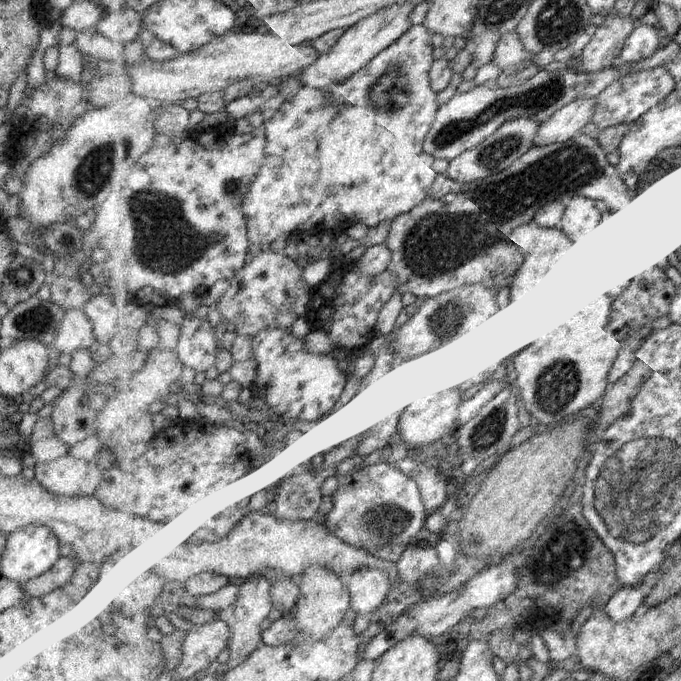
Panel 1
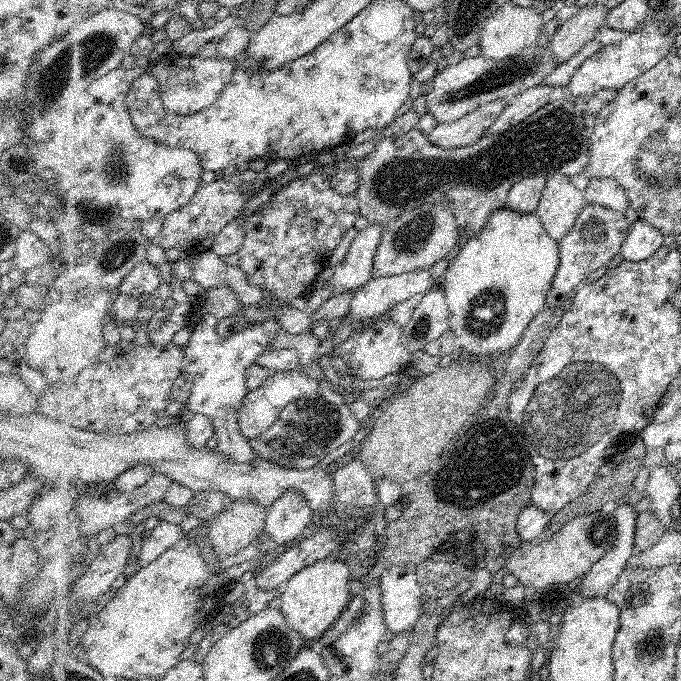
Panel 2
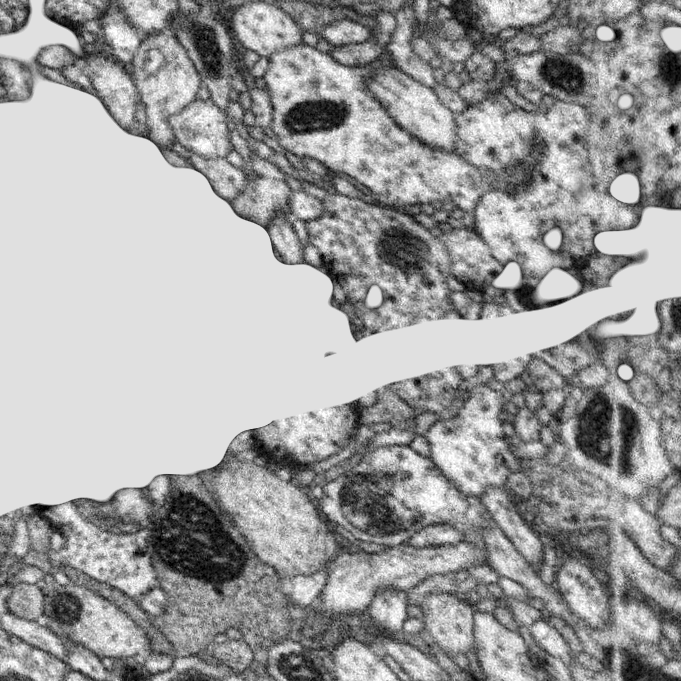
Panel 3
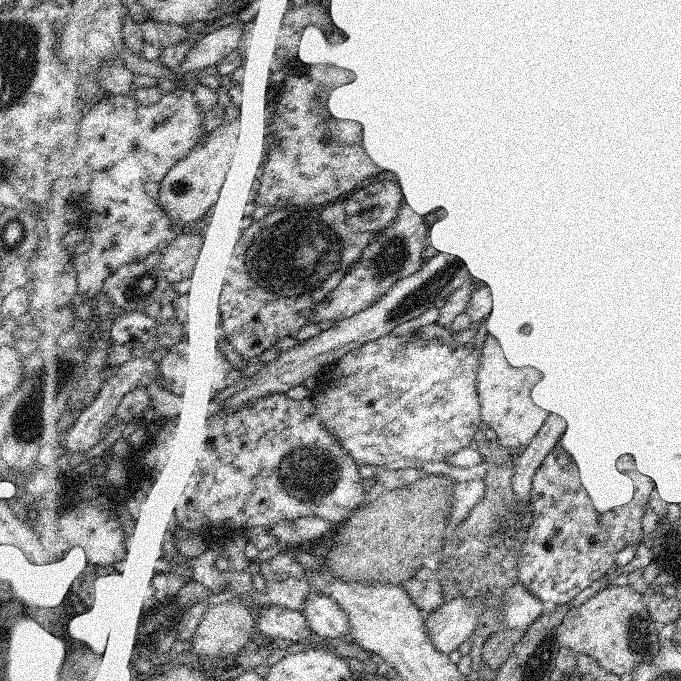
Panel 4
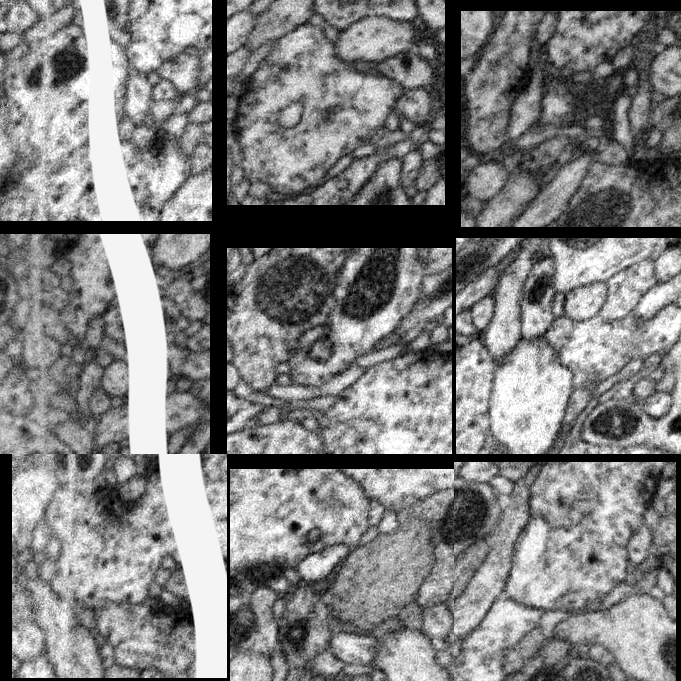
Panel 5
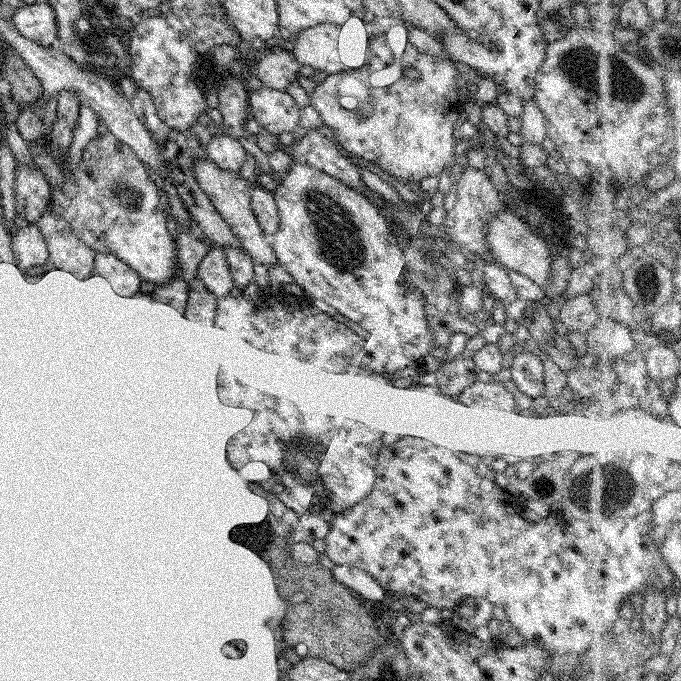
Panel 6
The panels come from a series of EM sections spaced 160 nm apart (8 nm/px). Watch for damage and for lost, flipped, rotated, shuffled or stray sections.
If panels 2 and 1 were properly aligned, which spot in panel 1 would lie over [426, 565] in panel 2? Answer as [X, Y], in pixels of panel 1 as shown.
[509, 659]

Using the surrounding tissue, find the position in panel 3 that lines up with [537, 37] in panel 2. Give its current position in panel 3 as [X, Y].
[140, 74]

